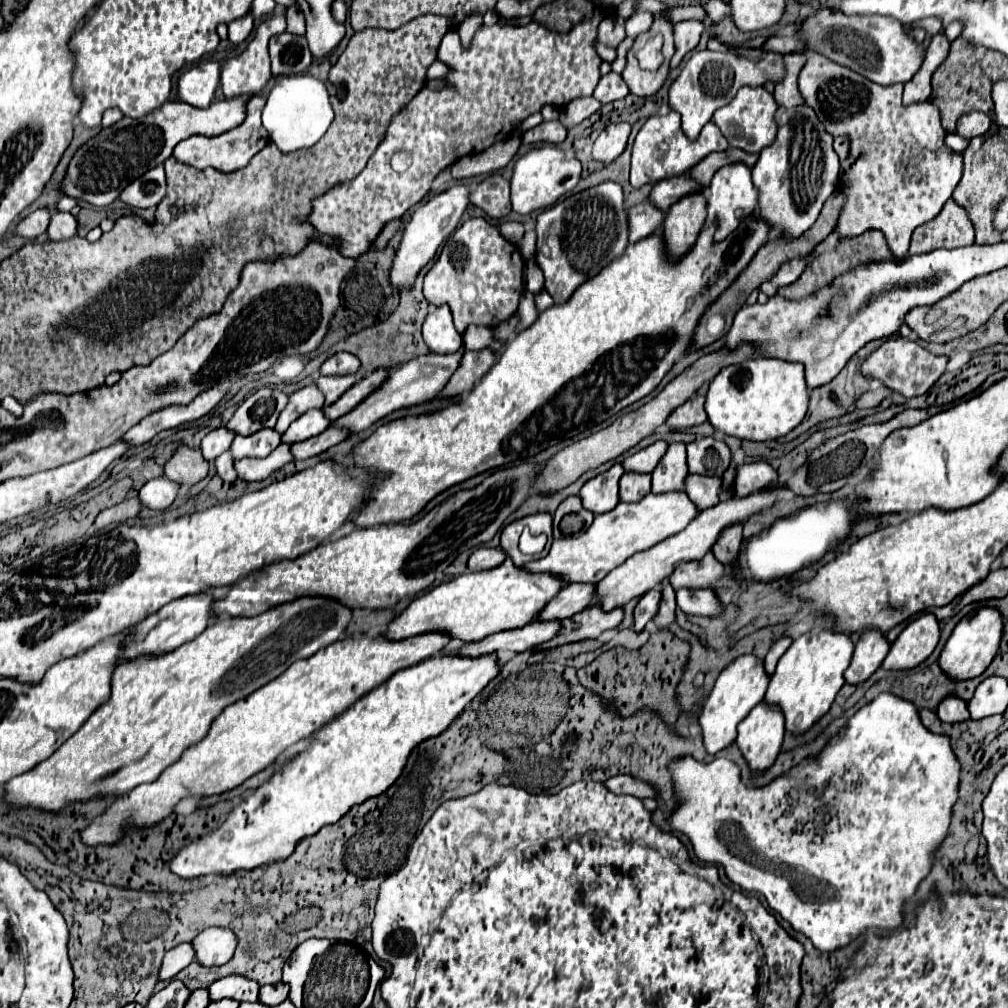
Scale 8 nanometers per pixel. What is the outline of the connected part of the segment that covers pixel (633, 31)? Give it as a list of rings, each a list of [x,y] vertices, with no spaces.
[[[634,13],[628,21],[626,21],[626,29],[628,29],[628,33],[636,39],[640,33],[644,33],[644,31],[648,31],[650,27],[652,27],[652,23],[654,23],[654,13]]]

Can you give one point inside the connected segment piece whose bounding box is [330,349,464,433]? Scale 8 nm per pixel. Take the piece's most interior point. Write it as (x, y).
(422, 378)

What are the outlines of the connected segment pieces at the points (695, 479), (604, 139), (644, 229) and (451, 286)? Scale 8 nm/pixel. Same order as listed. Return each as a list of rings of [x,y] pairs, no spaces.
[[[690,473],[686,477],[686,493],[692,495],[692,499],[696,499],[696,505],[702,505],[702,509],[718,503],[720,485],[722,485],[722,481],[718,477],[710,477],[710,475]]]
[[[628,123],[608,125],[600,133],[600,137],[594,141],[594,149],[592,149],[594,159],[602,161],[602,163],[614,161],[624,151],[628,135],[630,135],[630,125]]]
[[[644,201],[636,207],[630,207],[628,209],[628,241],[636,243],[636,241],[660,231],[662,221],[664,221],[664,213],[660,209],[656,209],[652,203],[648,203],[648,207],[646,207],[646,201]]]
[[[484,217],[464,221],[444,243],[442,253],[424,277],[424,297],[434,305],[450,305],[454,325],[460,333],[468,325],[496,327],[516,309],[524,291],[524,259],[518,247],[506,241],[500,229]]]

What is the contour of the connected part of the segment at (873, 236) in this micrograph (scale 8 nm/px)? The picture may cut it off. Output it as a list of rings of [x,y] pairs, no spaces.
[[[868,229],[860,237],[840,237],[834,231],[820,245],[816,245],[816,251],[812,251],[812,261],[806,265],[800,279],[786,285],[786,287],[780,287],[778,295],[784,297],[784,299],[790,299],[790,301],[802,301],[802,299],[814,295],[816,291],[832,285],[832,281],[846,271],[852,271],[860,265],[868,265],[868,263],[874,263],[874,261],[892,261],[892,259],[894,257],[892,257],[892,253],[888,253],[884,233],[878,231],[878,229]]]

